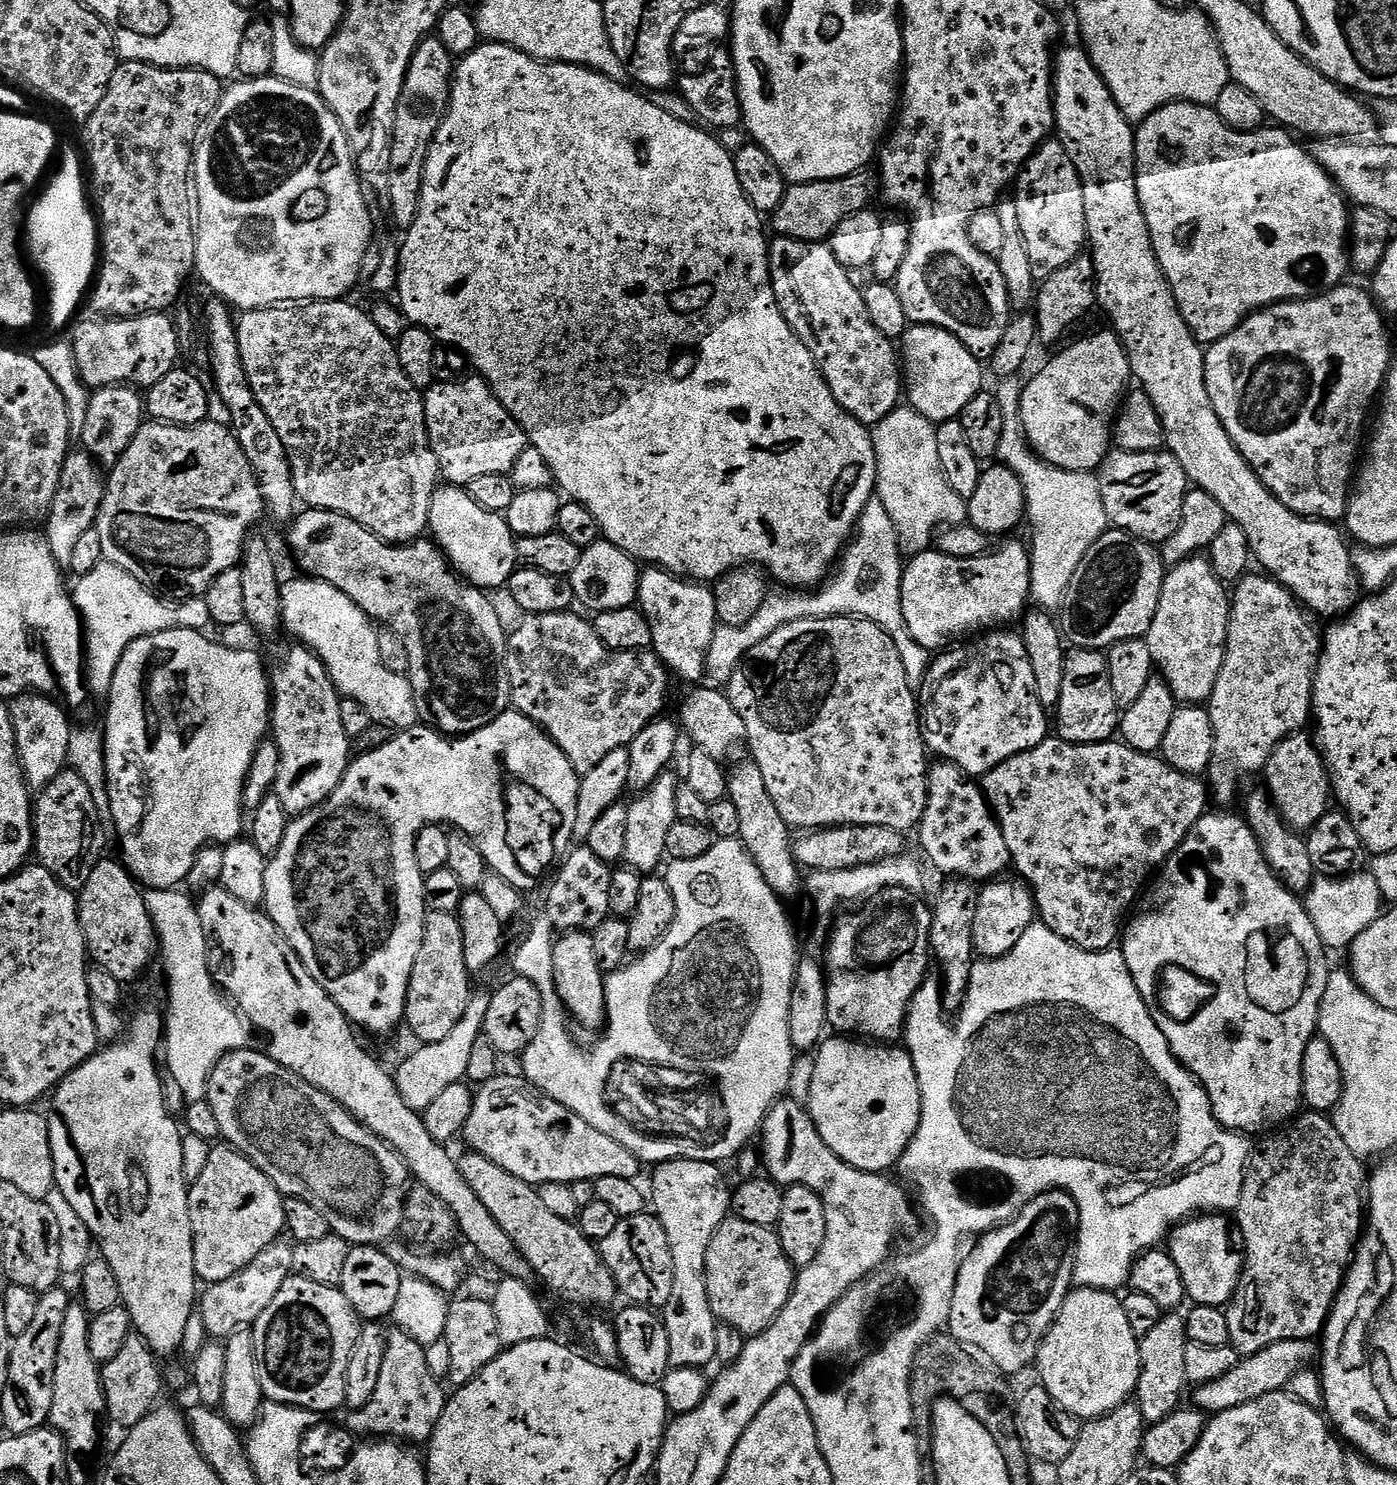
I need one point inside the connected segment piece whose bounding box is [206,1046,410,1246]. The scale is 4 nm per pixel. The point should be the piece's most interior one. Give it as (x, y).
(312, 1149)

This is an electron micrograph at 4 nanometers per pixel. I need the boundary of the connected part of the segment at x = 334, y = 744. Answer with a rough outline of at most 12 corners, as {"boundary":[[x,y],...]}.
{"boundary":[[310,648],[270,672],[274,795],[295,818],[350,763],[341,695]]}

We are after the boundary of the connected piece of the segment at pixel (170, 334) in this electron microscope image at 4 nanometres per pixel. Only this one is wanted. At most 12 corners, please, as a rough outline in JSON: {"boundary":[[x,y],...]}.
{"boundary":[[162,312],[77,323],[71,345],[92,390],[147,390],[177,367]]}

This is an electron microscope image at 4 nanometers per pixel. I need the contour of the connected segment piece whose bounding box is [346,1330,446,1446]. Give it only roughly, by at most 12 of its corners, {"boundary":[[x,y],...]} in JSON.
{"boundary":[[389,1331],[347,1431],[427,1445],[446,1403],[425,1345]]}

